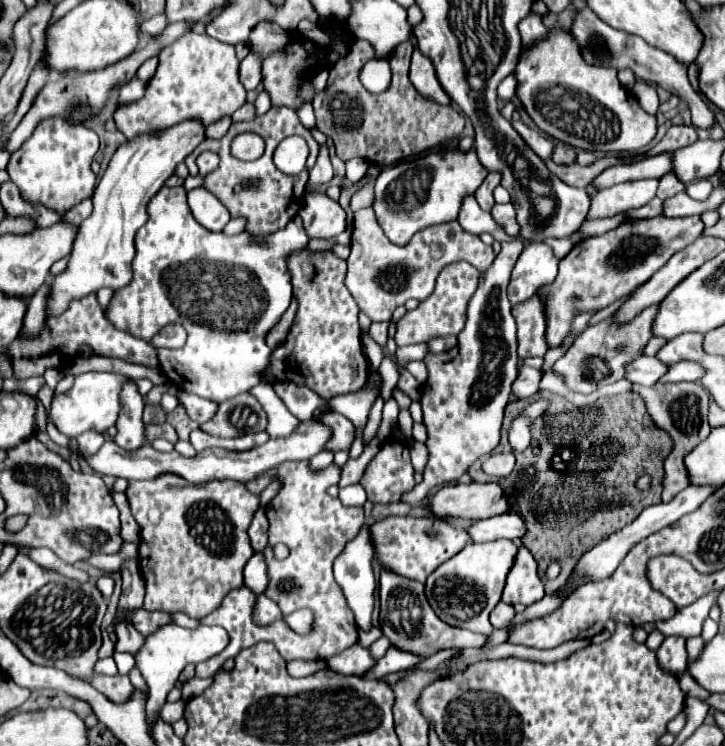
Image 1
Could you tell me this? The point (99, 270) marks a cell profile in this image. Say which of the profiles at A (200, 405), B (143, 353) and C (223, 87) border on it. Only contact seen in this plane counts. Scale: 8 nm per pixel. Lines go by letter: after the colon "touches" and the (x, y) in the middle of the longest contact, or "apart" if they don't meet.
A: apart
B: touches (70, 304)
C: touches (169, 127)

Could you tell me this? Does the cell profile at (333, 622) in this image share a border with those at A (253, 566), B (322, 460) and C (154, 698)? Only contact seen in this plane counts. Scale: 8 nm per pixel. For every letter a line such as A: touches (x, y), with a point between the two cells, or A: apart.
A: touches (266, 571)
B: touches (317, 470)
C: touches (223, 649)

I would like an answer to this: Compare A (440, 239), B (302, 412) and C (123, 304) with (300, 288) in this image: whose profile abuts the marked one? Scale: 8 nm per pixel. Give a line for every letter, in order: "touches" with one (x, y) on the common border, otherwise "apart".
A: touches (347, 288)
B: touches (305, 386)
C: touches (289, 271)

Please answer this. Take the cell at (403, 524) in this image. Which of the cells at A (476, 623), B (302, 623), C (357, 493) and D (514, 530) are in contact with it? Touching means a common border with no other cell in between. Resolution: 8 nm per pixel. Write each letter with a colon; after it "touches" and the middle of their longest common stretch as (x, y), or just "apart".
A: touches (446, 560)
B: apart
C: apart
D: touches (468, 534)

